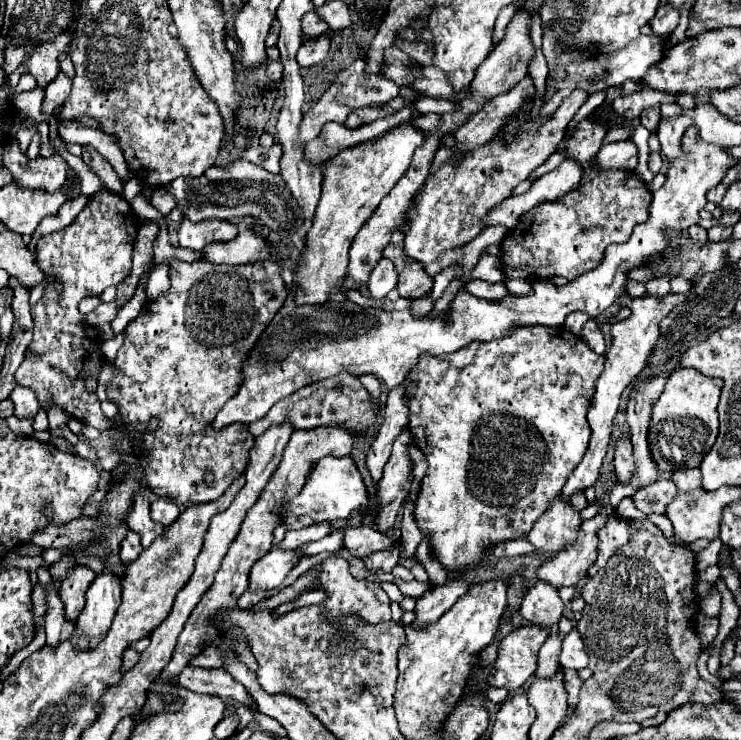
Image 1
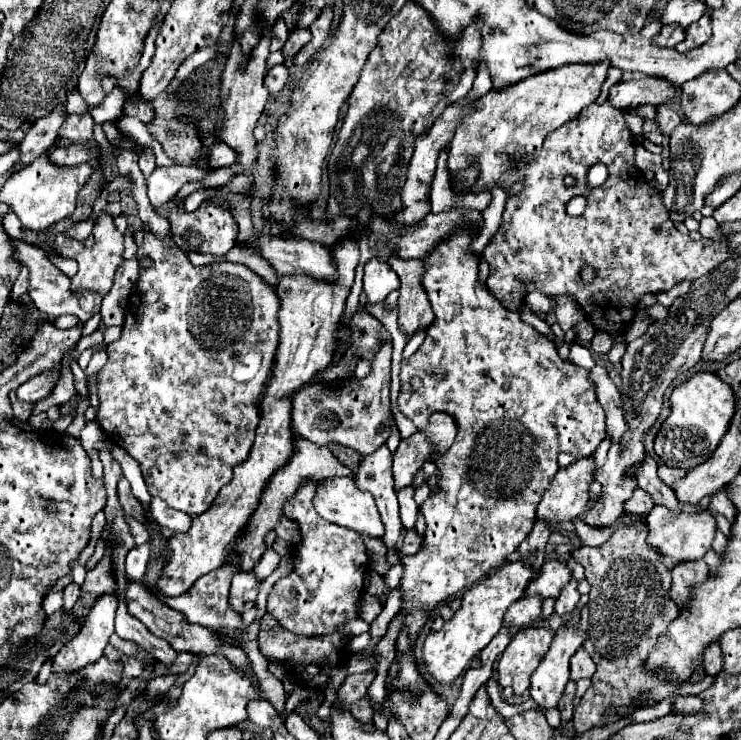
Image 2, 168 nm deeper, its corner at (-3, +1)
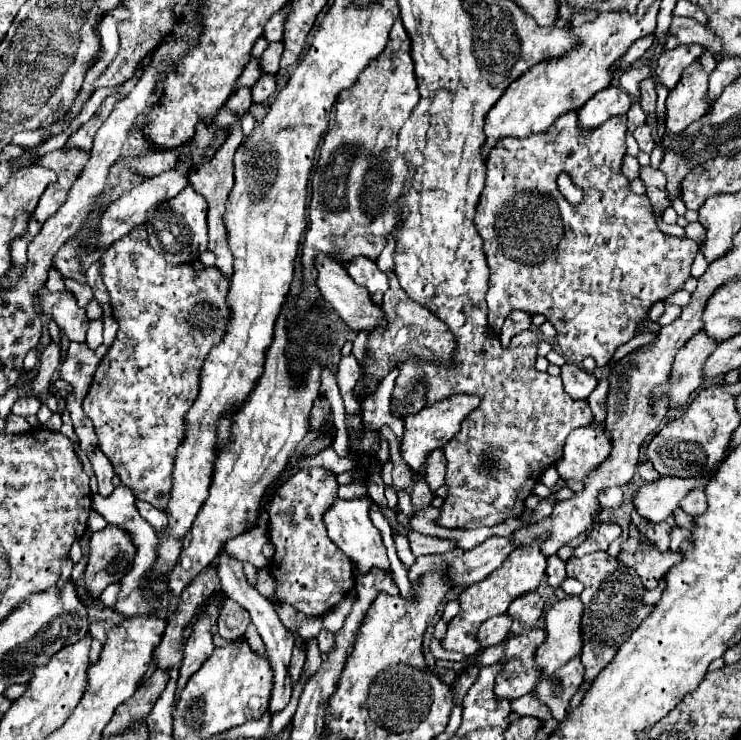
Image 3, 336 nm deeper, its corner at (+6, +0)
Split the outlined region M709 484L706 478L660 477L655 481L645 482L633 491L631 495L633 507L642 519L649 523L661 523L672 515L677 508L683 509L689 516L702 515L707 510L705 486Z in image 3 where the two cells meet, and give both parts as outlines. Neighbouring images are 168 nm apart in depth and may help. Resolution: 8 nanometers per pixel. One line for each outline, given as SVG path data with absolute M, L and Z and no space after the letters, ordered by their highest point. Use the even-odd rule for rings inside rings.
M660 477L645 482L631 495L633 507L642 519L649 523L661 523L680 508L681 499L689 491L704 489L709 484L706 478Z
M696 488L689 491L684 499L681 499L680 509L683 509L689 516L702 515L707 510L707 499L705 490Z

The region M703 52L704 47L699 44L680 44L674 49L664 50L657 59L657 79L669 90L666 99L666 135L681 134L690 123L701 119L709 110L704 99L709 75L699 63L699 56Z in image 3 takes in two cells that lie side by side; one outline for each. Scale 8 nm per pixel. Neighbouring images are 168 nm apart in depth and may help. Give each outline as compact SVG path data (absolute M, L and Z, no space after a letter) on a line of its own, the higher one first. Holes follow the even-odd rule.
M680 44L671 50L664 50L657 59L656 74L659 83L668 90L679 84L683 70L699 61L704 47L699 44Z
M699 61L683 70L681 80L669 90L666 101L666 135L679 135L709 110L705 102L709 75Z

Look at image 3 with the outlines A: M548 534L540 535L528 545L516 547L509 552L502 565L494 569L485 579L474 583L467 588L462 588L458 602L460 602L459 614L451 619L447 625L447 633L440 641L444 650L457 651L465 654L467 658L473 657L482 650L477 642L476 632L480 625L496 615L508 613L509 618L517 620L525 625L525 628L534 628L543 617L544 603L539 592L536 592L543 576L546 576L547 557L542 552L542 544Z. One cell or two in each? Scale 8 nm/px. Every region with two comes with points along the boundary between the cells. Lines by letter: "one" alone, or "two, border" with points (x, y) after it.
A: two, border (535, 591), (532, 590), (517, 596), (508, 605), (506, 612)

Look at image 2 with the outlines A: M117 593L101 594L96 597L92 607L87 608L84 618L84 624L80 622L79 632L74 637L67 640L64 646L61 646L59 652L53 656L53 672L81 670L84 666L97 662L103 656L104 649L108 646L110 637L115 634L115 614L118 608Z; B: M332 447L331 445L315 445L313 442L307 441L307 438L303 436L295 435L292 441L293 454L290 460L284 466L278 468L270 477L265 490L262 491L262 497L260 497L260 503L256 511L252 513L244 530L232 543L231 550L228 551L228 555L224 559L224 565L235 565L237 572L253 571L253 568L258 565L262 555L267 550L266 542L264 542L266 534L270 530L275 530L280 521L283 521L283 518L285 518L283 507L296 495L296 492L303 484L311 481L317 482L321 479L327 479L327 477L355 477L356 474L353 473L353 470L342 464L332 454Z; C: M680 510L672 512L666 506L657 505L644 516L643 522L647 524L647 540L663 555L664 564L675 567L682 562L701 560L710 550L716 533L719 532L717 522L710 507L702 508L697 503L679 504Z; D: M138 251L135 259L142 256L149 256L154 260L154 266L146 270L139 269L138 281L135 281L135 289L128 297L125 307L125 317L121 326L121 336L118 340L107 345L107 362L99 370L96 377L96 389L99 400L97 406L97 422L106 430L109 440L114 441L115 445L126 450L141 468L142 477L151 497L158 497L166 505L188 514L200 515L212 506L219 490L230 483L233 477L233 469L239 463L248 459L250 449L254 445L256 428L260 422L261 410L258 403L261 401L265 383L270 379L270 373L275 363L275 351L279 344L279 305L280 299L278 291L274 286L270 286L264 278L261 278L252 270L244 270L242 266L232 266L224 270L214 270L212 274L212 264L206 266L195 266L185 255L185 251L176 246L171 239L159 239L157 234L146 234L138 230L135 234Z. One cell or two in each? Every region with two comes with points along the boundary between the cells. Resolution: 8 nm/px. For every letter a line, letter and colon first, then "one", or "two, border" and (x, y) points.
A: one
B: one
C: one
D: one

